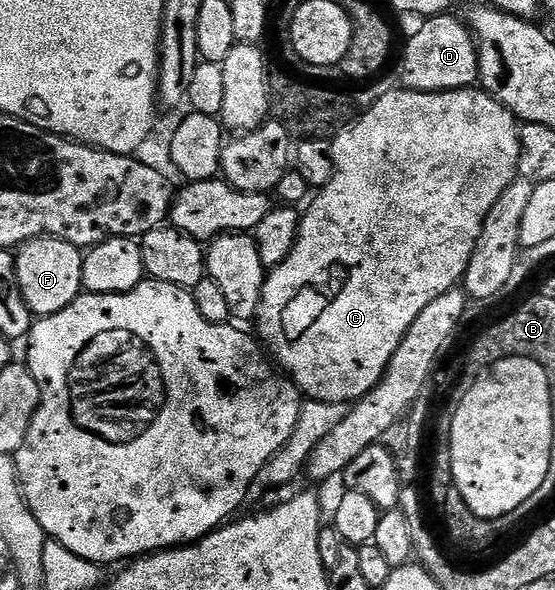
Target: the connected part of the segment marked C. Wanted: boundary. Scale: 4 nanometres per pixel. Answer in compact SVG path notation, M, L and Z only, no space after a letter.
M477 86L442 92L398 91L379 97L362 116L360 113L332 137L331 182L312 197L313 205L311 200L304 209L301 226L297 229L297 241L293 243L291 254L265 277L263 298L255 321L258 332L256 335L267 349L268 355L283 369L284 375L288 376L306 397L314 400L346 405L348 402L361 400L372 391L385 375L385 367L391 362L395 350L399 350L399 342L403 342L407 330L411 330L411 322L415 322L415 318L419 318L423 309L435 302L439 294L447 294L447 290L458 287L464 281L471 254L483 230L483 222L487 214L491 214L491 206L499 202L499 194L503 194L509 183L519 176L522 150L518 121L513 113L488 92Z

